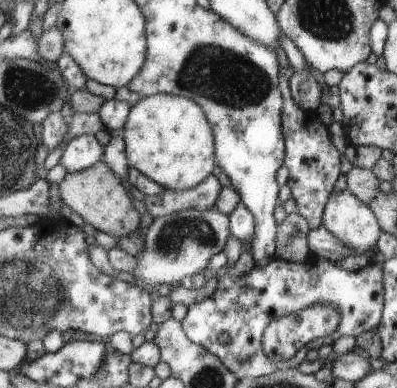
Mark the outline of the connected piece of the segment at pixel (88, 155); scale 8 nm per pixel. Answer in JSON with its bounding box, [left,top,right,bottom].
[54,134,103,173]

